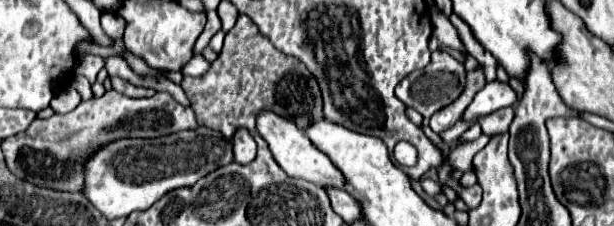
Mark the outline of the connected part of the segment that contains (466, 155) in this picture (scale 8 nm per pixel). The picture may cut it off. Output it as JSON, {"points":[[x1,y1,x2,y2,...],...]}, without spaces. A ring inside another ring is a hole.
{"points":[[481,135,479,138,473,141,465,142,464,144,457,146,449,154,449,162,454,169,462,172,472,169,473,158,485,145,489,142,492,136]]}

